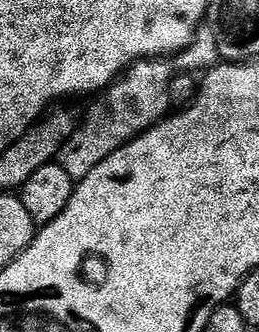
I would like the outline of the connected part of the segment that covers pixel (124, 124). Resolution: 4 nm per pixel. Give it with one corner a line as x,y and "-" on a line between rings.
205,34
196,37
190,47
182,51
174,61
164,56
135,63
102,95
103,103
88,118
86,115
82,119
77,133
67,141
65,148
59,153
57,161
65,168
65,172
69,172
69,176
77,180
87,178
89,172
93,172
93,168
101,164
101,160
109,160
113,152
117,152
122,146
132,142
138,134
150,130
172,113
171,81
175,78
175,66
179,70
191,70
194,66
210,68
220,61
216,35

